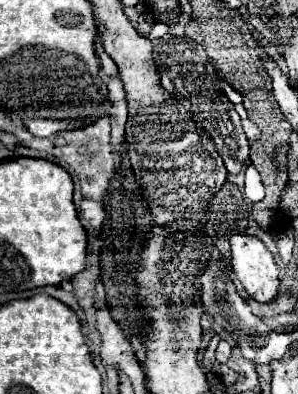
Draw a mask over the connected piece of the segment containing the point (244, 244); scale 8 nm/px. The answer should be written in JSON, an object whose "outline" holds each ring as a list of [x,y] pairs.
{"outline":[[[236,233],[230,239],[232,269],[242,281],[248,295],[260,303],[276,297],[280,285],[280,269],[266,245],[252,235]]]}

